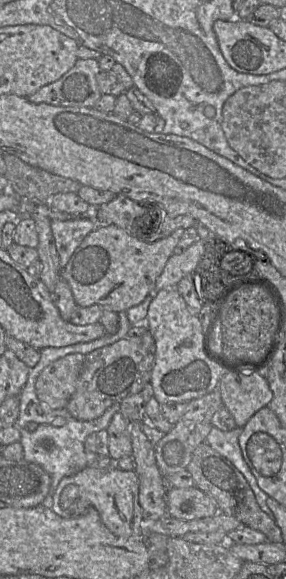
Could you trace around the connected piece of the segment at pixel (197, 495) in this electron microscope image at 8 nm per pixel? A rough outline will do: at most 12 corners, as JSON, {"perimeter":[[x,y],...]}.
{"perimeter":[[193,486],[166,491],[179,520],[218,513],[216,501]]}

